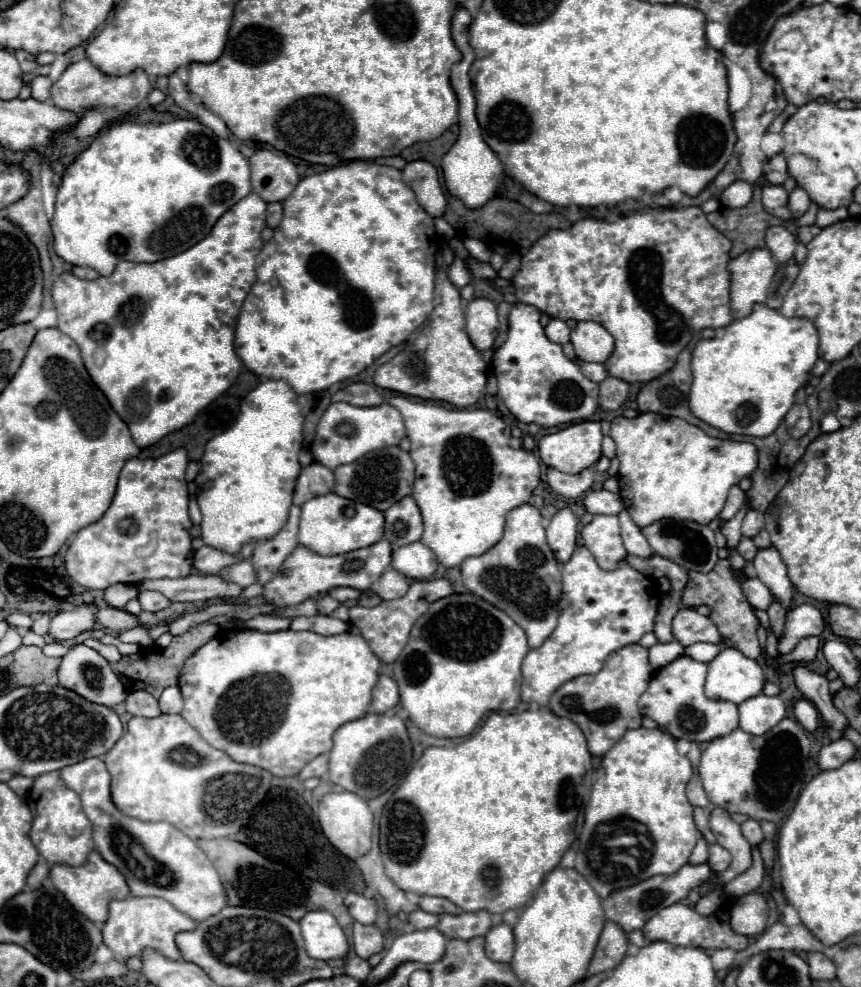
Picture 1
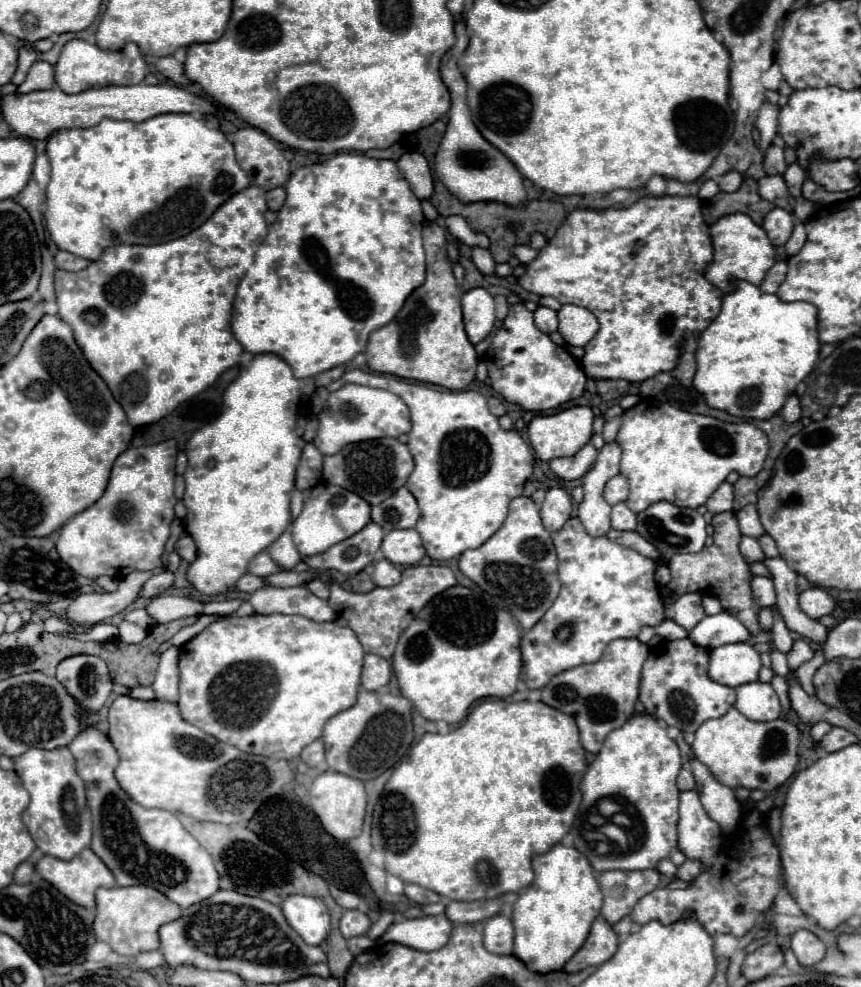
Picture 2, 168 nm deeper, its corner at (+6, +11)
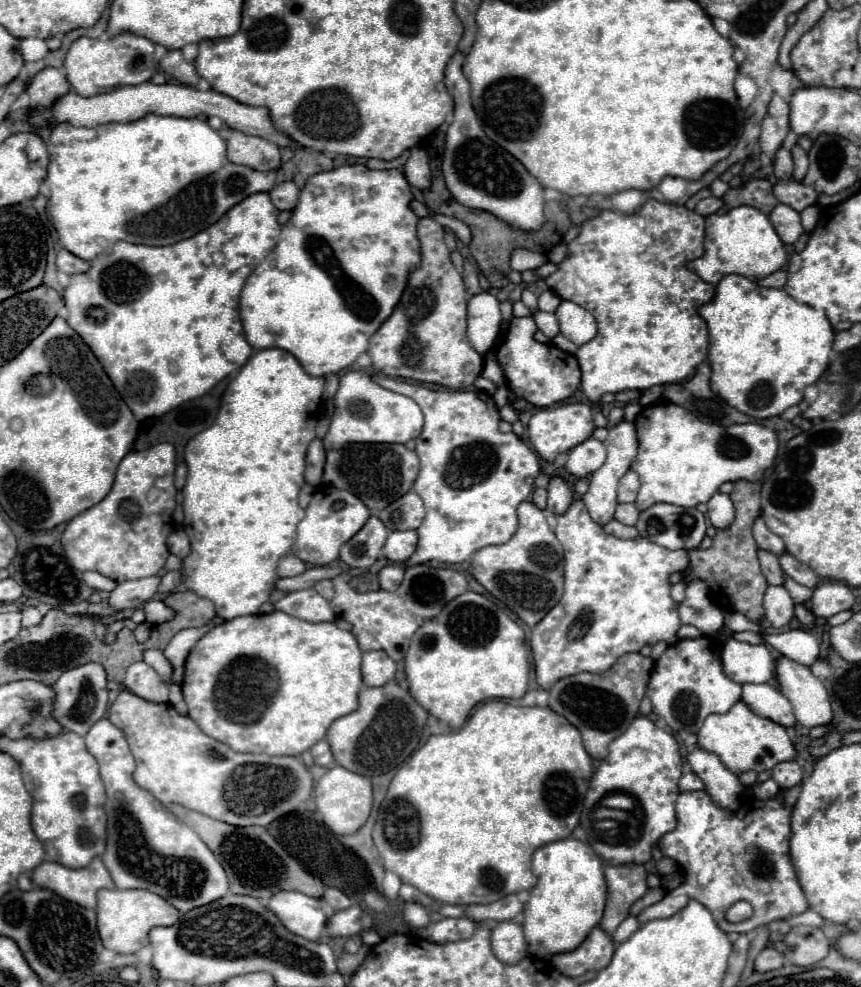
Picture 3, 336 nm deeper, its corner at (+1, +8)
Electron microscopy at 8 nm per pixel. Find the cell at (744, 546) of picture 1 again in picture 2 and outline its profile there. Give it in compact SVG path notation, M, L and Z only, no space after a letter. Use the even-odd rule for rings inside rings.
M741 537L741 543L739 543L739 551L743 555L743 559L747 563L755 563L755 561L763 561L765 555L757 543L755 537Z

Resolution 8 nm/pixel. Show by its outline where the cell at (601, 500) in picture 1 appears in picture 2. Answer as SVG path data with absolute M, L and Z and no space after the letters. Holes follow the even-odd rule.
M617 475L617 477L613 477L613 479L607 481L603 497L605 497L605 501L607 501L609 505L617 505L617 503L625 501L627 495L629 495L629 485L627 485L625 477Z

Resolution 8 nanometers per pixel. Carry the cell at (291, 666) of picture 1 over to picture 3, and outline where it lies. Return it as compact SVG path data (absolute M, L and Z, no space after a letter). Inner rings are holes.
M334 602L336 620L304 622L286 612L262 616L242 616L214 626L192 648L182 692L188 704L188 716L212 738L224 742L236 752L268 756L300 756L326 736L330 724L358 708L358 690L362 686L360 662L362 650L352 636L352 624L342 618L342 606Z

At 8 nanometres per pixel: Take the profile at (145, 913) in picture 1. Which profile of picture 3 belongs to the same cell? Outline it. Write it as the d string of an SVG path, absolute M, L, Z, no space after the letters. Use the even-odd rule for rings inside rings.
M100 890L98 892L98 934L102 944L118 954L134 954L148 946L148 932L156 926L172 926L178 922L180 912L148 890Z

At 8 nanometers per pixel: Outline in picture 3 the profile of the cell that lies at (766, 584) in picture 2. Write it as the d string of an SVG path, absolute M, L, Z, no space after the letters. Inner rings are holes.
M768 586L764 596L764 616L770 620L774 628L790 624L790 620L794 618L794 606L796 604L784 586Z

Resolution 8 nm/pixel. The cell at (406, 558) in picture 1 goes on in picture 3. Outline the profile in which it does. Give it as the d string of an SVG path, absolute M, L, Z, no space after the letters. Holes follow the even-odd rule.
M394 530L388 538L386 538L386 544L384 544L384 556L390 560L390 562L396 562L396 564L402 564L406 562L414 552L416 552L416 542L418 542L418 536L414 530Z

